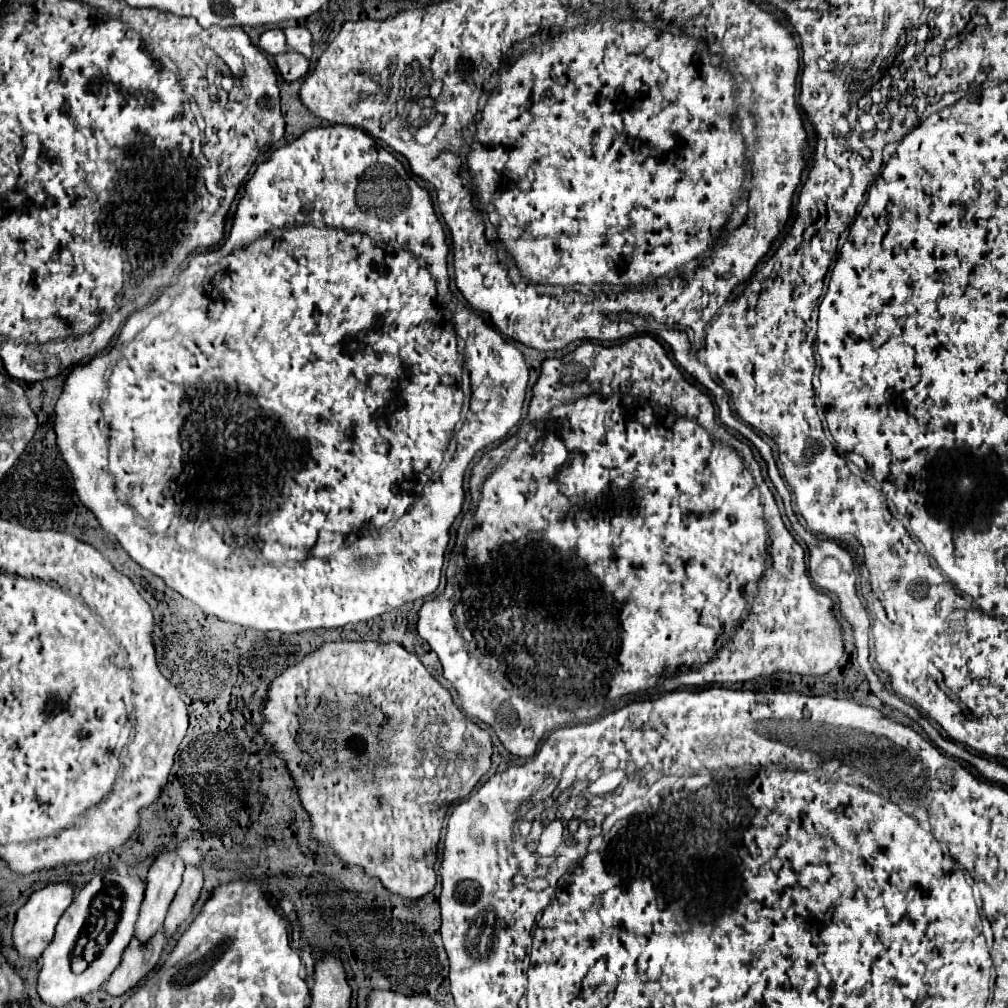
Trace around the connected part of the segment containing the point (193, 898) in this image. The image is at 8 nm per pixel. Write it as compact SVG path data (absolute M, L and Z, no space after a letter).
M188 865L182 877L182 885L170 905L166 923L164 923L164 935L172 937L176 933L176 929L190 917L198 897L202 891L202 871L198 867Z

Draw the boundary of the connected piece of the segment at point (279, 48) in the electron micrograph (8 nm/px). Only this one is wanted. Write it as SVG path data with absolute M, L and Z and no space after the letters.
M270 27L266 29L264 33L260 33L258 37L258 47L270 55L278 55L278 53L284 53L288 51L288 45L286 45L286 37L282 33L280 27Z

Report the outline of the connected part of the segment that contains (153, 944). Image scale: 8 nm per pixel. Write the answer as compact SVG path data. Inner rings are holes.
M162 931L156 933L156 937L146 945L140 945L136 939L132 939L128 951L124 951L122 955L120 967L106 981L106 993L110 997L122 997L126 991L134 989L142 979L150 977L156 969L156 963L160 961L162 949L164 949Z

